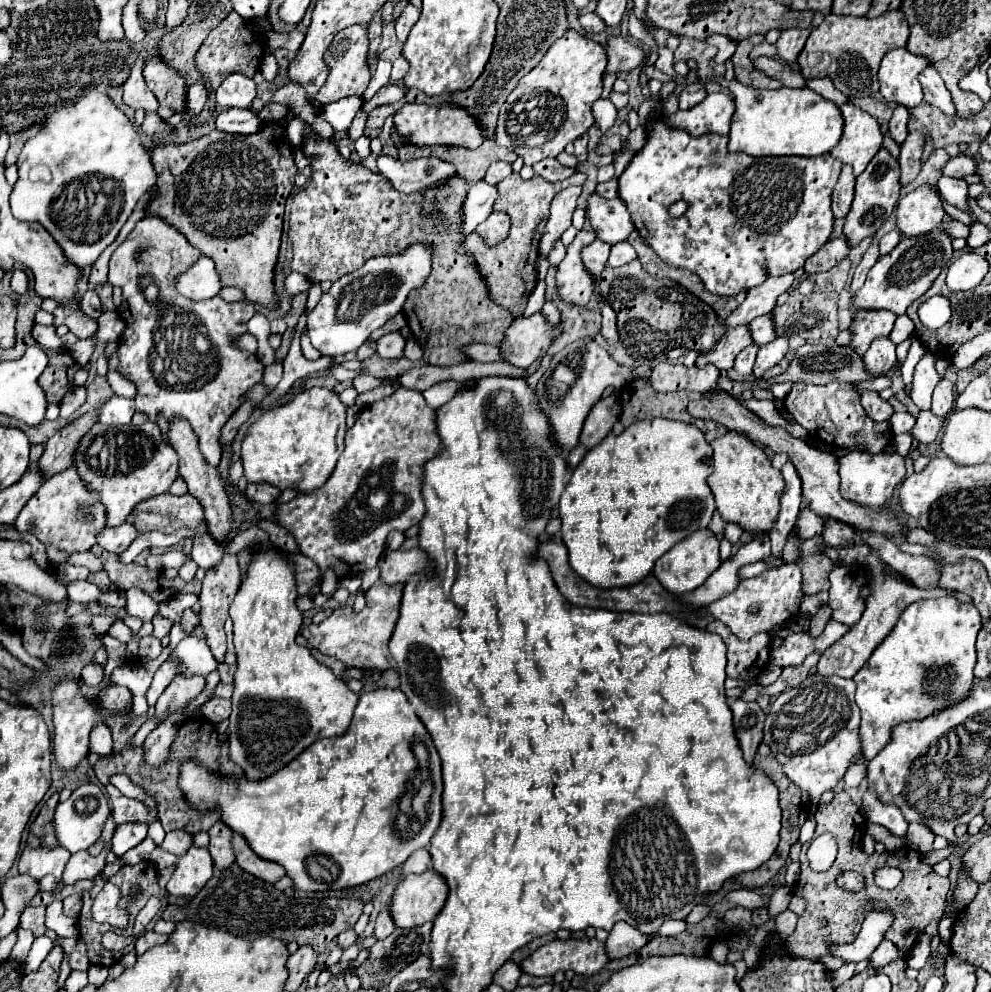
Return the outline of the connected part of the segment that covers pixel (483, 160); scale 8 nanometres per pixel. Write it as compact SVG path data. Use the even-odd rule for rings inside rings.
M393 130L391 138L393 138L395 148L399 150L399 160L401 162L435 156L439 160L451 162L463 178L473 180L473 182L477 182L485 176L491 162L505 160L505 162L513 164L517 160L517 154L513 150L501 148L493 140L485 140L477 150L465 150L465 148L445 148L445 146L427 146L427 148L415 148L415 146L407 146L407 144L403 146L401 136L395 134L395 130Z

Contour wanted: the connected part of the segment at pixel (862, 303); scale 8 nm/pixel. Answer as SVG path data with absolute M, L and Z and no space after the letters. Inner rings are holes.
M933 230L931 234L917 238L903 238L893 252L881 256L879 262L869 270L863 288L857 290L853 296L855 312L891 310L893 314L903 316L905 310L931 288L933 280L939 276L941 268L951 260L951 256L953 256L951 238L939 230Z

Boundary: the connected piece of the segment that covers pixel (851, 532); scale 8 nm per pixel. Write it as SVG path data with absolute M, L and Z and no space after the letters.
M825 518L825 528L823 528L823 540L827 546L833 546L833 548L839 548L847 542L851 542L855 538L857 530L851 528L849 524L845 522L839 522L839 520L827 520Z

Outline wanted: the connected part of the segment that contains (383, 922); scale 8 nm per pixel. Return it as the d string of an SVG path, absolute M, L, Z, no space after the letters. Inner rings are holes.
M385 908L379 916L377 916L377 922L375 922L375 932L373 932L373 936L377 938L377 940L385 940L391 932L395 930L395 924L393 924L393 920L391 920L391 914L389 914L389 908Z

